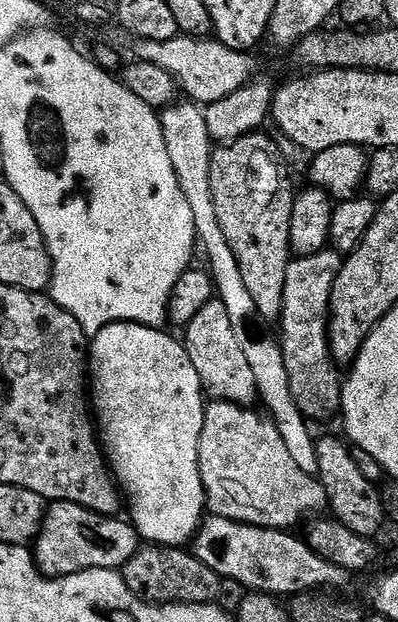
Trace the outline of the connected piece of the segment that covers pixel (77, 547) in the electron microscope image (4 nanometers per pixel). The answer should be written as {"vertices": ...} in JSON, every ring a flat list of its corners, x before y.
{"vertices":[[56,501,46,506,43,514,43,526,39,528,33,542,33,556,39,572,44,577,68,577,86,569,122,570,125,563,129,563,141,548,141,538,130,520,119,521,118,516,106,517,100,513,89,511,77,503]]}

